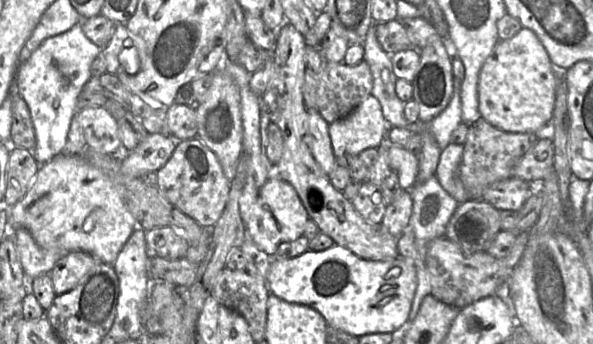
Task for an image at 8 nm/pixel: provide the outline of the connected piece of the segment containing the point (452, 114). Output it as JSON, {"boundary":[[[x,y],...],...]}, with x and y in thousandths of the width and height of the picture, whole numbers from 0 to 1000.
{"boundary":[[[766,224],[764,279],[755,308],[723,360],[722,378],[734,401],[742,436],[749,436],[759,416],[759,398],[771,366],[779,355],[777,241]]]}

